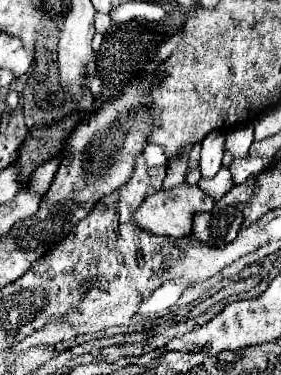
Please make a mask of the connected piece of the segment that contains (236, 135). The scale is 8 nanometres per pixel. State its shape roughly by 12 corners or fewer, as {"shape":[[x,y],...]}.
{"shape":[[253,124],[227,134],[225,146],[233,158],[247,156]]}

